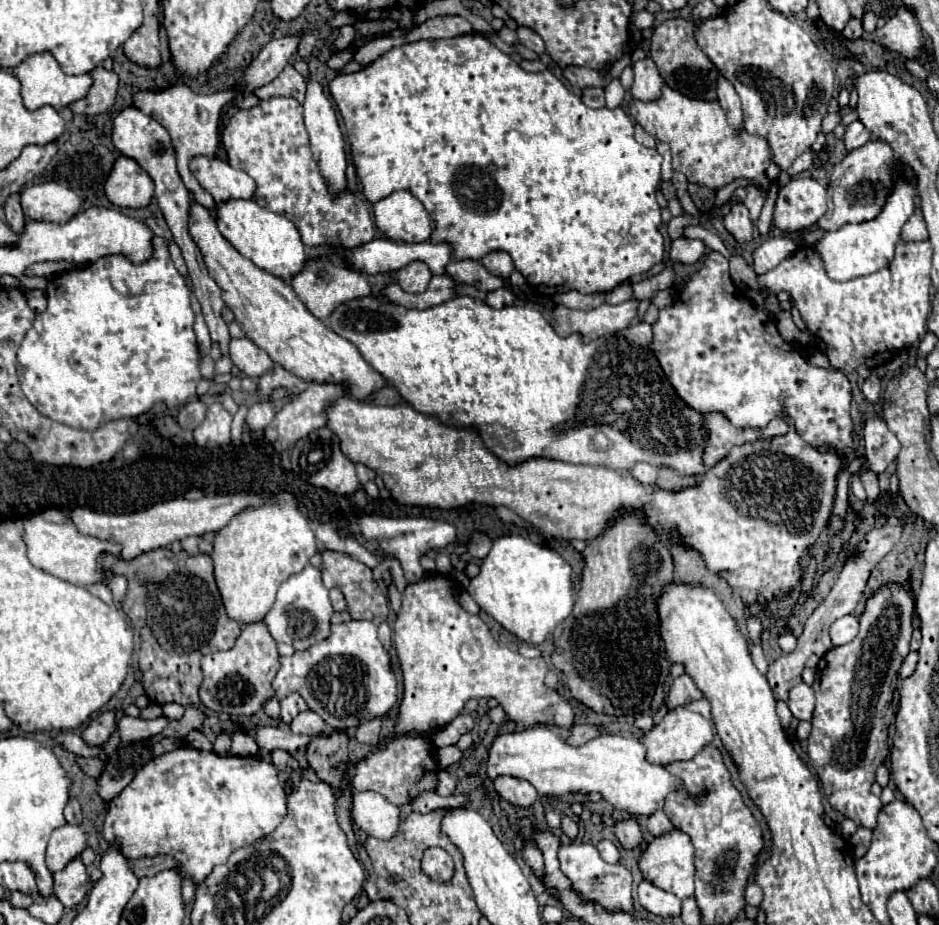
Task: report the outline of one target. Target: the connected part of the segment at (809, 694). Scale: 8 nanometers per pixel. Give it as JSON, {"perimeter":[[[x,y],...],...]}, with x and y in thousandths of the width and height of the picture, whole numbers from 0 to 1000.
{"perimeter":[[[853,738],[849,741],[842,749],[840,749],[840,758],[838,758],[842,771],[847,777],[851,779],[864,779],[866,775],[866,766],[868,766],[868,749],[862,741]]]}

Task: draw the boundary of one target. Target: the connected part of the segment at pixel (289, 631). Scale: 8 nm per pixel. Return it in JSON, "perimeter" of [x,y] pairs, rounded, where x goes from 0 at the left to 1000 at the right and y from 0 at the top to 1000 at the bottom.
{"perimeter":[[[327,611],[321,619],[310,622],[295,639],[295,650],[289,661],[282,665],[280,674],[284,676],[289,689],[299,695],[308,695],[314,702],[325,702],[331,695],[344,693],[350,686],[350,669],[355,656],[350,650],[350,637],[342,628],[342,617],[333,611]]]}

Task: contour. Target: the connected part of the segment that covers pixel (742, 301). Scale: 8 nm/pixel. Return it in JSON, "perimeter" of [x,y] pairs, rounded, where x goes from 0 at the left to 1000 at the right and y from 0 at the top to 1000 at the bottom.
{"perimeter":[[[757,271],[755,278],[751,278],[749,289],[725,304],[721,325],[715,332],[702,334],[691,377],[698,382],[710,412],[725,434],[744,446],[766,444],[772,446],[783,462],[810,462],[827,449],[834,451],[836,440],[838,449],[847,455],[849,468],[862,481],[874,483],[883,479],[891,485],[894,494],[900,494],[908,485],[904,451],[906,416],[902,408],[896,401],[866,397],[859,388],[855,388],[847,373],[834,369],[825,349],[821,349],[806,332],[800,332],[796,321],[783,312],[776,297],[776,282],[768,274]]]}

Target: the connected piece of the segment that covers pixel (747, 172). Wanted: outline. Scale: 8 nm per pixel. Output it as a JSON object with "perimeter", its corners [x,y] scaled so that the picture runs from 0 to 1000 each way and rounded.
{"perimeter":[[[710,92],[704,94],[704,105],[698,109],[687,111],[672,107],[668,122],[700,152],[712,155],[717,168],[717,185],[729,187],[734,198],[766,206],[770,200],[783,194],[798,194],[800,200],[796,200],[793,224],[798,226],[802,241],[808,237],[821,198],[815,189],[815,183],[823,176],[821,159],[813,148],[798,146],[793,139],[787,139],[783,144],[764,109],[736,107]]]}

